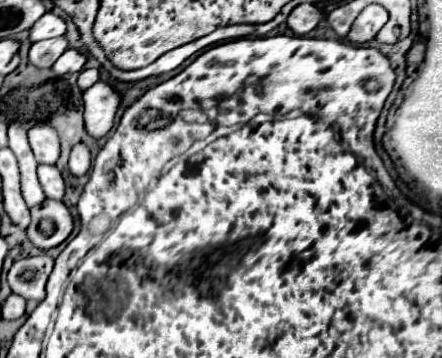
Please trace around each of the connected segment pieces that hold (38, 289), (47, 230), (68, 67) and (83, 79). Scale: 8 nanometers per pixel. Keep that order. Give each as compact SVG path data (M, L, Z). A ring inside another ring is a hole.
M37 255L37 257L23 257L13 263L9 269L7 281L13 293L23 295L25 299L41 301L45 299L45 283L53 269L53 257Z
M45 199L41 205L31 207L31 217L27 235L39 249L57 247L73 231L73 217L63 201Z
M67 49L53 65L53 71L57 75L65 75L65 73L75 73L75 71L81 71L83 65L85 65L87 57L83 53L79 53L77 49Z
M83 69L77 83L79 83L79 87L85 91L85 89L89 89L95 81L99 81L99 71L97 71L97 69Z

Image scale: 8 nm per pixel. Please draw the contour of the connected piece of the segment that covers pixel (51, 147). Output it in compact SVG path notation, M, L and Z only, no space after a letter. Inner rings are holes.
M41 123L41 125L31 127L29 129L29 143L31 143L31 149L33 149L39 163L47 163L47 165L57 163L57 159L59 159L59 137L51 125Z

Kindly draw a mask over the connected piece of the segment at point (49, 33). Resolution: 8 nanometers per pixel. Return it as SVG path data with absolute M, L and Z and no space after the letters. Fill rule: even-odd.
M45 13L31 29L29 29L29 41L41 41L41 39L51 39L51 37L61 37L65 35L65 21L53 13Z

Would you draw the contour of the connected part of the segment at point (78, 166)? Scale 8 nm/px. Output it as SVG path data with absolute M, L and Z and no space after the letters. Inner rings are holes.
M77 143L71 151L71 157L69 157L69 169L75 177L83 177L91 167L91 153L89 153L89 147L83 145L83 143Z

